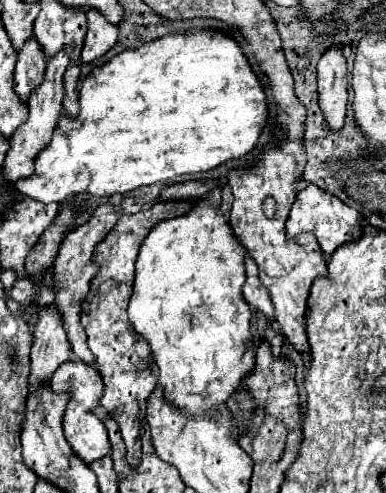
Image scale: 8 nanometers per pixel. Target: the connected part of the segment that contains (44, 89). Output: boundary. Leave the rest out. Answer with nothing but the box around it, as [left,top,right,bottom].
[3,52,69,182]

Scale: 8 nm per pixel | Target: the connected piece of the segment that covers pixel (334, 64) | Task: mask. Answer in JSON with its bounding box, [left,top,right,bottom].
[317,44,347,130]

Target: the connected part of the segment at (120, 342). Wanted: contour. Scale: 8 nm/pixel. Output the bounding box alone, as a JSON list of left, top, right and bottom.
[81,202,191,470]

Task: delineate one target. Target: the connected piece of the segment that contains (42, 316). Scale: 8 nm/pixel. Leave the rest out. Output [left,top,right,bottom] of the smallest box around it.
[29,304,71,394]

